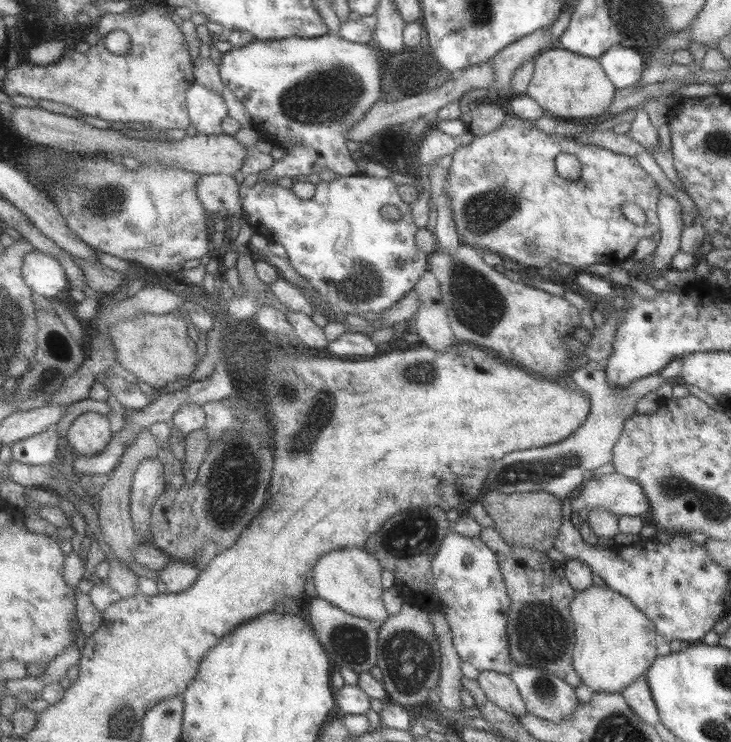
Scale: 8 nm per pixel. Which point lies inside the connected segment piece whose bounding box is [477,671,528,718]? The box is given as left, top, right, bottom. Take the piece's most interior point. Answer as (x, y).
(498, 687)

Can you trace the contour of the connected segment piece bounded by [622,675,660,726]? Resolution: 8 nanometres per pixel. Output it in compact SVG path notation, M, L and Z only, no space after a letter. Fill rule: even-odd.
M645 675L632 682L622 693L629 707L640 717L640 720L650 726L658 724L659 712Z

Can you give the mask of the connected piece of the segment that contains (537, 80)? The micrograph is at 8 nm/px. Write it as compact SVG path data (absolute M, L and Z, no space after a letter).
M555 45L537 55L533 67L527 95L536 100L546 114L560 121L587 121L608 112L617 88L600 66L599 59Z

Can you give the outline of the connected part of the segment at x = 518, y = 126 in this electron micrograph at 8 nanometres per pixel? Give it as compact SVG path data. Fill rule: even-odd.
M508 114L498 130L494 130L494 132L490 134L475 136L472 143L469 145L463 146L459 144L459 147L453 152L453 161L446 175L443 190L445 190L447 196L449 196L452 218L454 219L461 244L499 254L512 265L517 265L524 270L536 270L536 268L544 268L544 266L553 265L560 268L563 264L568 264L568 266L573 267L576 266L576 268L584 268L584 266L590 266L590 264L602 263L614 266L620 265L626 259L632 257L637 242L640 239L651 237L654 232L659 230L657 204L662 192L654 182L654 179L639 165L636 156L632 157L622 153L614 153L609 149L592 145L592 143L583 145L575 141L577 137L578 134L570 138L562 137L558 132L553 135L545 134L540 127L537 128L535 122L525 119L522 120L519 117ZM560 153L573 154L582 163L581 175L578 182L568 182L557 173L555 169L555 158ZM624 202L634 202L644 210L647 221L643 226L632 223L632 221L629 221L626 215L622 213L622 204L624 204ZM527 244L531 244L531 248L533 248L531 251L527 249Z

